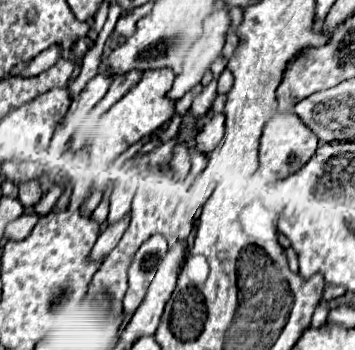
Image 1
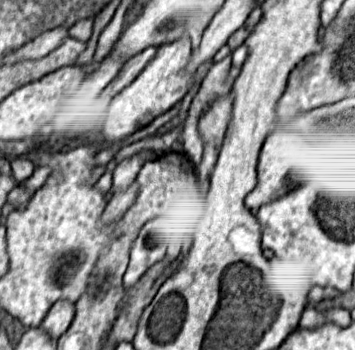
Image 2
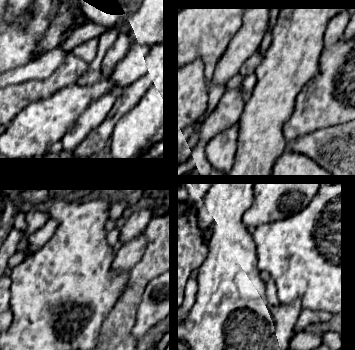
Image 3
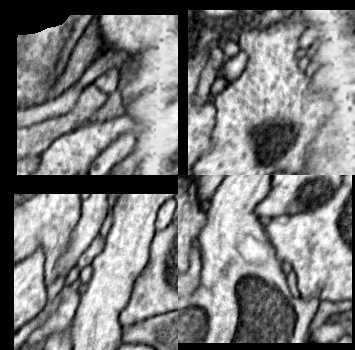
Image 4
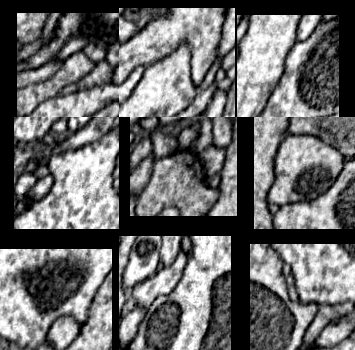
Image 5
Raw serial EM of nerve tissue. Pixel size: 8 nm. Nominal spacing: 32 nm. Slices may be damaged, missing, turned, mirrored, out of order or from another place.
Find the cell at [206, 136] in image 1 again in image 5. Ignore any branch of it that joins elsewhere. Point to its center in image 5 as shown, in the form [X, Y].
[222, 123]

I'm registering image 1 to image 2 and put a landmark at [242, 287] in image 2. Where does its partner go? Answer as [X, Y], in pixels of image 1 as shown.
[258, 284]

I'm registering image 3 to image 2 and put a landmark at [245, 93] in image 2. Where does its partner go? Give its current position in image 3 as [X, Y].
[255, 116]

